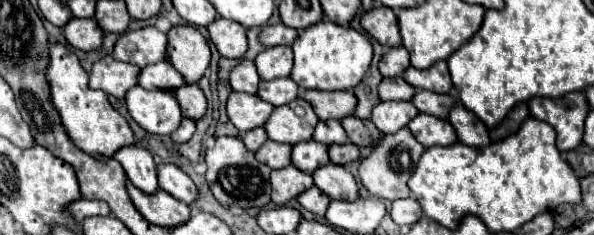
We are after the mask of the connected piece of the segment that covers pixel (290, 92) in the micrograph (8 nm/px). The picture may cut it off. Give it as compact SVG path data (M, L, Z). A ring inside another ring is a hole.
M290 77L260 81L258 97L272 103L274 107L280 107L280 105L286 105L288 101L294 101L298 97L298 85Z

